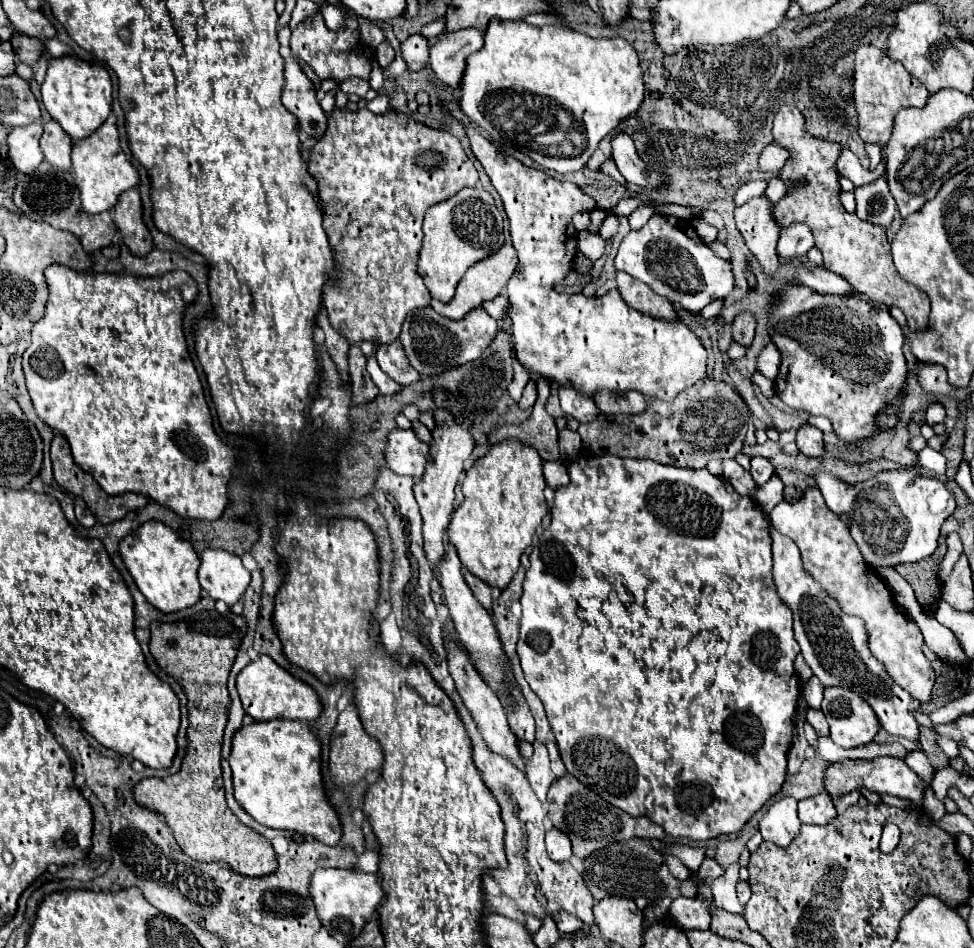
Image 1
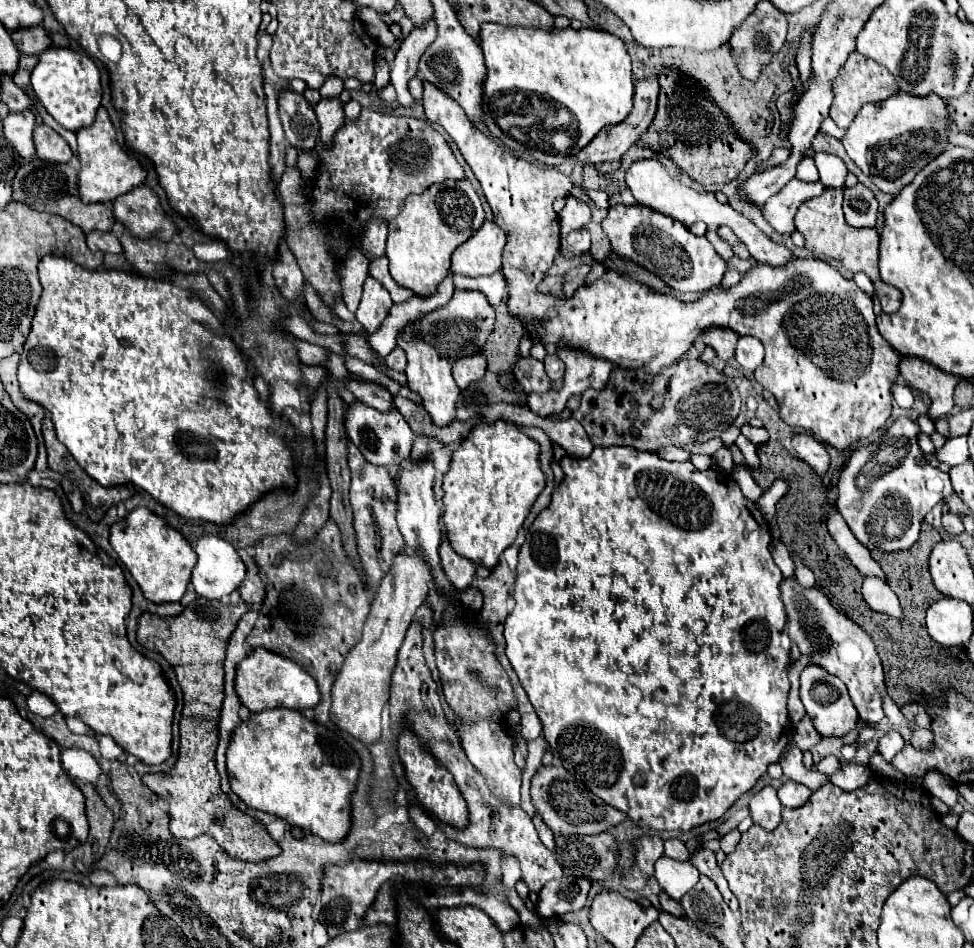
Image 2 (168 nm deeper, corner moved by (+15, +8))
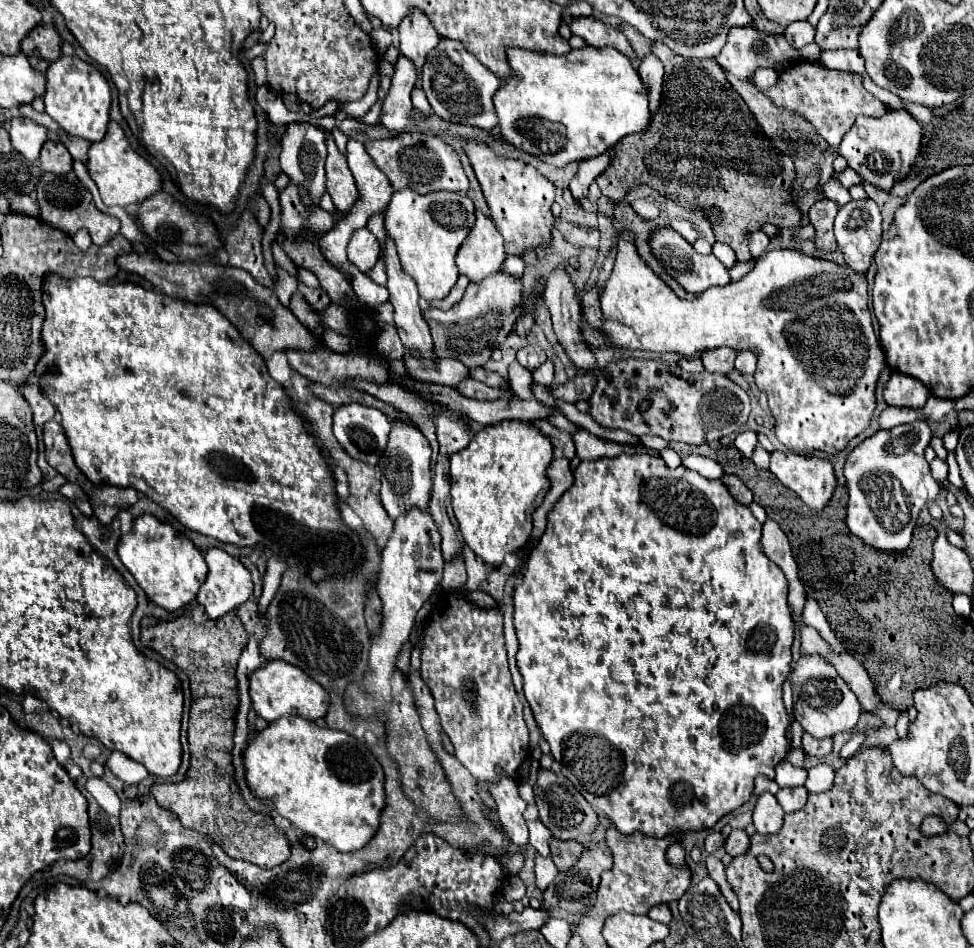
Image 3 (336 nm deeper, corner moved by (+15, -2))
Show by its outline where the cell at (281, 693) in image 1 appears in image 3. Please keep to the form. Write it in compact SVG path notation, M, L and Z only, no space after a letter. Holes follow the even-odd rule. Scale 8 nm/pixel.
M269 660L265 666L255 670L249 678L249 694L253 700L253 708L267 722L275 722L285 714L301 716L305 720L315 722L323 718L329 708L329 694L323 690L323 686L313 678L309 678L301 668L287 664L285 660ZM323 694L325 694L325 710L323 710Z

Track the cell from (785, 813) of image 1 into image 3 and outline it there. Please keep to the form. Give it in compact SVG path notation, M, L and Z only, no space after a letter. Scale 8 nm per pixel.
M763 792L757 800L757 806L753 810L753 824L759 834L775 834L783 826L783 808L777 802L777 798L769 792Z

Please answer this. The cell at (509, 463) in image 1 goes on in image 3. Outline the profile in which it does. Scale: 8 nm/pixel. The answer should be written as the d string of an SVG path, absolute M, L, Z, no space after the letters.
M503 420L493 426L485 426L473 434L467 448L455 452L451 458L451 502L459 520L465 544L491 566L501 566L505 554L519 550L531 536L531 514L543 502L549 492L547 466L553 460L551 440L533 424L521 420Z

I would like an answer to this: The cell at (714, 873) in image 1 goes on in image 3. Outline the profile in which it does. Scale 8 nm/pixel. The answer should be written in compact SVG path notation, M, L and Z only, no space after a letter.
M709 856L707 860L705 860L705 864L707 864L707 872L709 872L709 876L719 884L719 888L721 888L721 892L723 892L723 896L727 898L727 902L729 902L729 906L737 912L739 910L739 902L737 902L737 894L733 892L733 888L729 886L729 882L727 882L727 876L725 876L725 866L723 866L723 862L717 858L717 856Z

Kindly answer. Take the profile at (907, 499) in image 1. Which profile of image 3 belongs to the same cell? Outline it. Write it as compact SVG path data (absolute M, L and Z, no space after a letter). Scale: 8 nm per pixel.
M911 422L893 430L879 430L877 434L865 438L847 458L845 462L845 478L849 488L849 506L847 506L847 526L859 536L867 546L873 546L883 552L903 552L911 542L911 532L915 528L915 520L925 502L931 502L939 494L939 484L933 480L929 472L929 464L923 456L925 446L929 446L931 428L927 422Z

